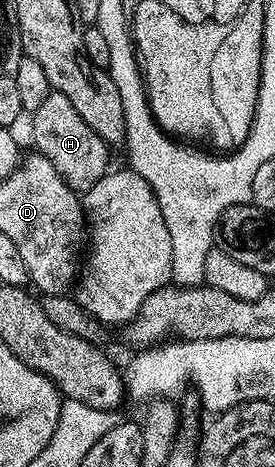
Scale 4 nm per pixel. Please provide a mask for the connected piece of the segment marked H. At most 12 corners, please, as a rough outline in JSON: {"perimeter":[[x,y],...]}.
{"perimeter":[[67,95],[32,113],[36,152],[74,191],[110,172],[110,146]]}

